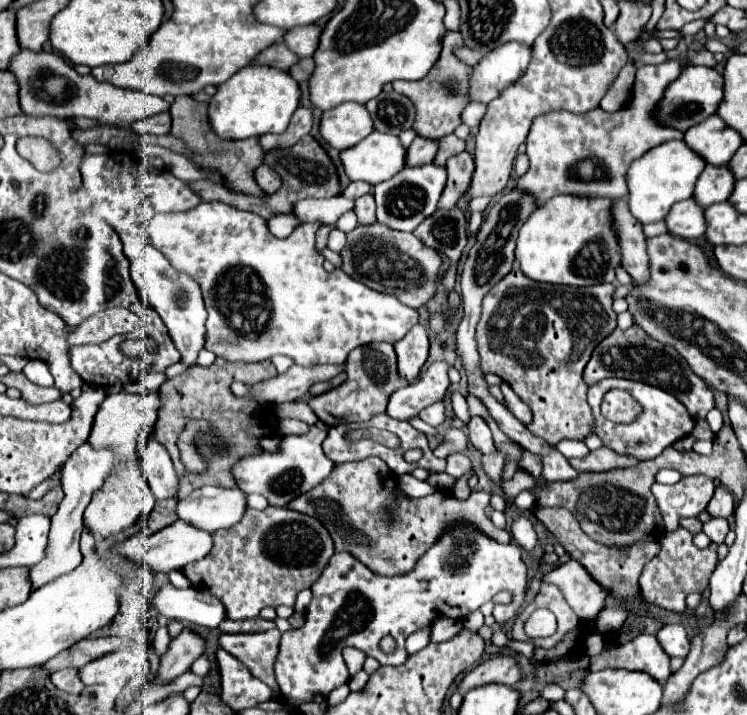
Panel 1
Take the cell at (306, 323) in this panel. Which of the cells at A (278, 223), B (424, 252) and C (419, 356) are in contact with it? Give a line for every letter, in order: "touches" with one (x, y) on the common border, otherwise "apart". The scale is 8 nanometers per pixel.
A: touches (274, 234)
B: touches (379, 290)
C: touches (406, 333)

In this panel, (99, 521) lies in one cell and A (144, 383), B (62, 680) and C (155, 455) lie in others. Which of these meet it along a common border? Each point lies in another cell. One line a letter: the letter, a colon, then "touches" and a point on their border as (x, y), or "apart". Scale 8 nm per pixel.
A: touches (139, 393)
B: apart
C: touches (140, 467)

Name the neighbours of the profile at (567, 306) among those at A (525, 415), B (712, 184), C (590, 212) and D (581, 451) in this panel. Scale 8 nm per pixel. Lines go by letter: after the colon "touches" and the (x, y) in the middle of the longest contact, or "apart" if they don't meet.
A: touches (521, 399)
B: apart
C: touches (559, 284)
D: touches (569, 439)

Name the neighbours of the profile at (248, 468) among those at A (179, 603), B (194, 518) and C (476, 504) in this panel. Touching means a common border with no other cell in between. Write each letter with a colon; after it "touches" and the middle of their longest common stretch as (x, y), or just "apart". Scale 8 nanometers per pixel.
A: apart
B: touches (241, 490)
C: touches (311, 488)

